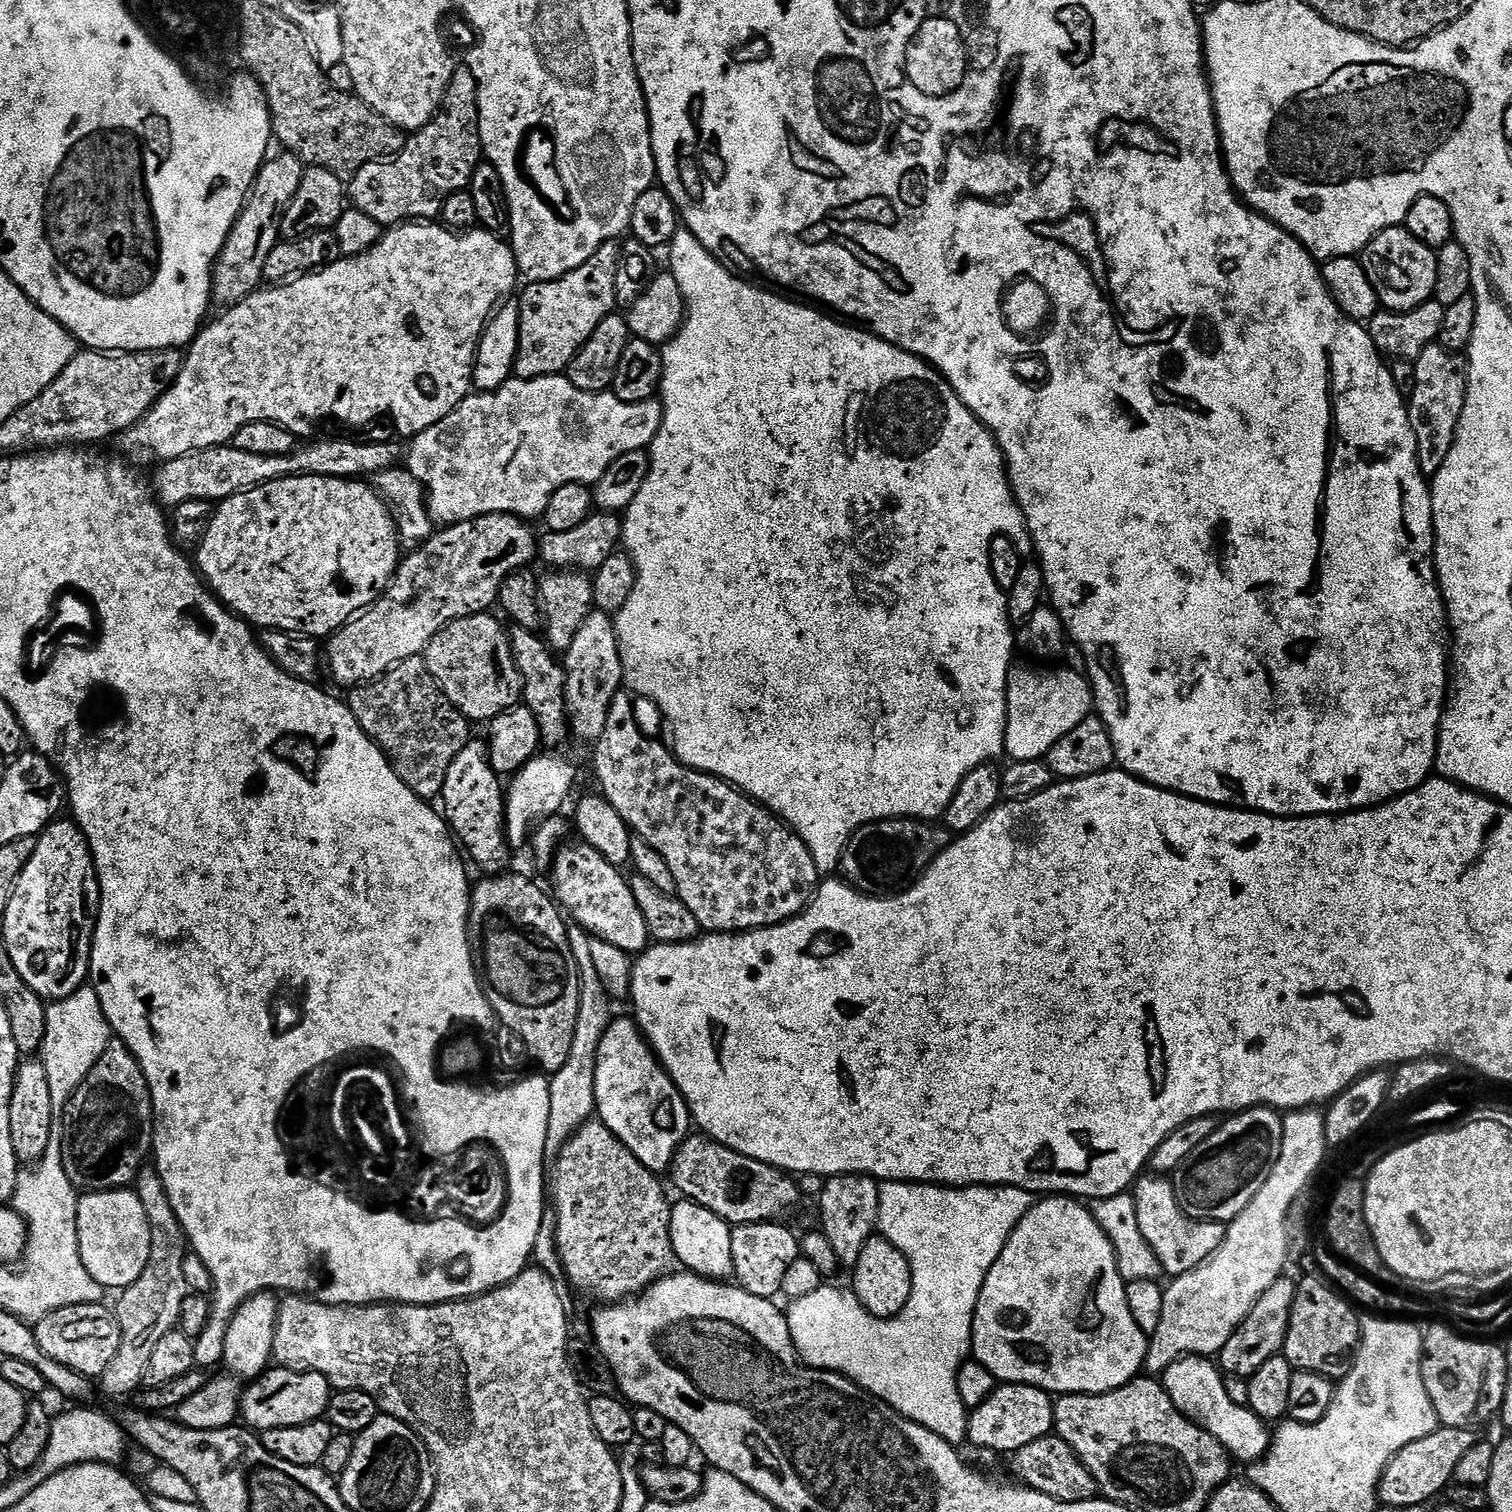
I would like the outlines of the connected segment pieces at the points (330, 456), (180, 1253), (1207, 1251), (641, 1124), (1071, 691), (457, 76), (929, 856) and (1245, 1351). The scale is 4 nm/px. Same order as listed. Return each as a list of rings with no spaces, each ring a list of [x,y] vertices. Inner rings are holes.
[[[316,440],[313,444],[301,443],[287,452],[285,456],[263,456],[262,454],[246,454],[246,450],[238,450],[231,446],[207,448],[190,454],[182,454],[173,460],[165,460],[156,472],[154,492],[159,503],[164,506],[175,506],[191,500],[207,500],[219,502],[235,492],[247,492],[268,480],[281,480],[287,476],[343,476],[345,478],[366,478],[377,472],[393,467],[396,460],[401,459],[402,448],[396,444],[359,444],[356,440]]]
[[[155,1167],[140,1169],[134,1191],[150,1222],[150,1262],[146,1262],[146,1270],[138,1274],[138,1282],[123,1289],[119,1293],[120,1301],[114,1304],[122,1342],[118,1346],[118,1354],[114,1354],[114,1362],[110,1362],[110,1366],[106,1366],[106,1370],[98,1377],[99,1391],[101,1388],[108,1396],[131,1397],[143,1385],[146,1365],[150,1362],[154,1346],[158,1346],[158,1341],[166,1334],[177,1331],[182,1302],[190,1295],[183,1269],[184,1260],[190,1253],[188,1237],[178,1222],[178,1214],[174,1214],[174,1206],[170,1206],[166,1186]]]
[[[1144,1174],[1134,1185],[1134,1207],[1138,1214],[1138,1230],[1150,1242],[1150,1250],[1158,1254],[1158,1262],[1169,1277],[1175,1278],[1202,1266],[1222,1246],[1228,1233],[1223,1223],[1214,1220],[1195,1220],[1180,1208],[1173,1181],[1156,1174]]]
[[[613,1019],[606,1034],[602,1034],[594,1094],[599,1120],[629,1148],[634,1158],[651,1172],[667,1173],[680,1144],[690,1135],[690,1113],[683,1094],[656,1059],[656,1053],[644,1039],[635,1019]]]
[[[1024,662],[1028,664],[1017,663],[1008,672],[1008,689],[1006,690],[1006,698],[1008,699],[1008,721],[1006,722],[1006,742],[1004,750],[1013,761],[1017,760],[1039,760],[1047,757],[1048,751],[1054,746],[1054,742],[1058,742],[1058,738],[1062,738],[1066,734],[1070,734],[1070,730],[1074,730],[1074,726],[1078,726],[1078,722],[1082,722],[1094,708],[1094,697],[1092,695],[1092,685],[1081,673],[1075,672],[1067,666],[1059,666],[1060,668],[1052,668],[1056,666],[1037,666],[1032,662]]]
[[[460,66],[453,71],[440,109],[428,125],[411,133],[397,156],[367,164],[351,173],[346,196],[351,207],[370,214],[374,222],[385,226],[428,222],[443,213],[450,194],[465,191],[471,185],[474,170],[480,163],[478,82],[469,68]]]
[[[915,818],[875,820],[849,838],[839,871],[847,883],[868,896],[899,896],[923,876],[949,843],[948,829],[936,822],[924,823]]]
[[[1288,1279],[1276,1280],[1274,1286],[1270,1286],[1270,1290],[1266,1290],[1262,1298],[1258,1298],[1258,1302],[1254,1302],[1250,1314],[1246,1314],[1246,1318],[1237,1326],[1234,1334],[1230,1334],[1226,1346],[1222,1346],[1222,1350],[1218,1353],[1218,1363],[1229,1377],[1250,1377],[1263,1364],[1270,1362],[1270,1358],[1283,1353],[1297,1286],[1295,1279]]]

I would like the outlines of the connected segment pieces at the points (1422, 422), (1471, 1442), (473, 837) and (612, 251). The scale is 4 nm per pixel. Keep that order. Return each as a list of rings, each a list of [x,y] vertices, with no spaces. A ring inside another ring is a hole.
[[[1437,342],[1426,346],[1426,350],[1422,350],[1422,354],[1414,363],[1416,366],[1416,385],[1414,386],[1414,394],[1407,397],[1406,400],[1408,417],[1410,418],[1410,426],[1414,430],[1414,438],[1418,442],[1420,468],[1424,471],[1425,477],[1431,478],[1436,475],[1438,470],[1442,470],[1442,462],[1446,462],[1446,458],[1454,446],[1458,422],[1462,418],[1462,410],[1468,393],[1468,362],[1461,353],[1443,348]]]
[[[1438,1426],[1426,1438],[1402,1446],[1398,1454],[1386,1466],[1380,1479],[1379,1503],[1383,1506],[1427,1505],[1436,1495],[1443,1493],[1454,1481],[1454,1470],[1458,1470],[1458,1461],[1478,1443],[1475,1431],[1467,1428],[1445,1428]]]
[[[472,738],[469,739],[466,746],[462,746],[458,758],[454,758],[454,762],[450,762],[450,770],[446,774],[446,782],[442,793],[442,801],[444,800],[442,815],[448,821],[453,837],[462,845],[467,859],[469,861],[472,859],[481,868],[481,873],[489,876],[507,873],[509,871],[508,863],[512,860],[513,852],[508,842],[508,830],[504,827],[506,788],[503,783],[501,785],[500,783],[502,783],[502,777],[492,765],[487,743],[483,739]]]
[[[607,240],[589,260],[582,262],[578,270],[570,270],[562,278],[547,280],[544,284],[535,282],[527,285],[524,293],[519,293],[520,337],[516,355],[515,375],[521,380],[533,380],[543,376],[555,376],[567,369],[569,362],[578,354],[585,342],[598,330],[598,322],[614,312],[614,274],[618,266],[620,249],[616,240]]]

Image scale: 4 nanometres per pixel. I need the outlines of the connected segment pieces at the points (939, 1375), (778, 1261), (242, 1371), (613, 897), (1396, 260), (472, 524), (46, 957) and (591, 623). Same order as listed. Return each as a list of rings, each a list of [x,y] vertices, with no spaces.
[[[890,1180],[880,1184],[880,1223],[878,1225],[879,1235],[888,1239],[895,1248],[908,1259],[908,1265],[912,1271],[912,1293],[910,1302],[900,1312],[899,1316],[892,1317],[891,1320],[879,1320],[877,1316],[859,1314],[860,1316],[848,1316],[848,1312],[842,1305],[836,1304],[836,1296],[832,1292],[827,1292],[827,1287],[821,1286],[814,1290],[806,1298],[798,1298],[791,1301],[787,1309],[788,1329],[792,1335],[792,1341],[796,1347],[796,1355],[805,1364],[812,1368],[826,1368],[829,1372],[841,1372],[842,1375],[855,1382],[859,1388],[864,1388],[872,1396],[885,1400],[894,1410],[901,1412],[906,1418],[926,1426],[934,1434],[938,1434],[946,1442],[960,1446],[964,1440],[967,1441],[970,1436],[970,1412],[965,1408],[962,1398],[958,1392],[958,1370],[964,1365],[964,1361],[969,1359],[970,1349],[972,1347],[972,1319],[976,1313],[976,1303],[980,1297],[980,1291],[984,1285],[986,1274],[994,1262],[998,1262],[998,1254],[1006,1246],[1010,1234],[1026,1218],[1026,1214],[1034,1203],[1033,1193],[1025,1188],[1015,1188],[1005,1184],[983,1184],[973,1188],[946,1188],[939,1184],[910,1184],[902,1180]]]
[[[769,1222],[767,1224],[737,1224],[732,1228],[732,1271],[734,1273],[734,1280],[739,1287],[745,1288],[750,1294],[760,1296],[764,1300],[772,1300],[781,1295],[780,1287],[782,1286],[782,1278],[786,1275],[786,1269],[790,1266],[790,1262],[801,1259],[800,1255],[800,1240],[788,1228],[783,1228],[783,1223]]]
[[[275,1291],[259,1292],[242,1304],[228,1323],[222,1361],[223,1367],[228,1367],[237,1377],[216,1376],[213,1380],[211,1377],[205,1383],[204,1388],[198,1390],[198,1394],[194,1394],[194,1398],[186,1398],[186,1402],[182,1402],[180,1407],[175,1409],[175,1419],[194,1430],[231,1428],[237,1423],[242,1412],[242,1383],[240,1384],[240,1380],[251,1382],[269,1371],[273,1363],[274,1330],[279,1313],[280,1300]]]
[[[565,843],[550,865],[551,891],[559,907],[569,917],[572,915],[571,919],[581,924],[589,936],[610,942],[610,946],[618,946],[618,950],[629,954],[643,952],[650,944],[646,918],[642,918],[642,910],[638,910],[638,902],[634,902],[632,885],[626,876],[624,880],[625,873],[606,862],[589,844],[572,843]]]
[[[1397,226],[1388,228],[1384,232],[1379,232],[1375,238],[1369,242],[1366,249],[1366,257],[1363,266],[1368,272],[1370,282],[1378,294],[1381,305],[1390,312],[1409,312],[1418,305],[1425,304],[1427,300],[1433,299],[1436,290],[1436,279],[1438,278],[1438,266],[1436,265],[1436,252],[1427,248],[1414,234],[1408,232],[1407,227]]]
[[[486,514],[479,516],[473,520],[467,520],[461,524],[449,524],[441,527],[433,536],[431,536],[420,548],[414,552],[407,553],[401,559],[400,565],[396,567],[396,573],[392,575],[392,581],[388,584],[383,594],[377,598],[375,604],[371,608],[360,613],[359,616],[343,624],[337,632],[332,633],[326,640],[326,668],[332,671],[332,680],[336,684],[341,684],[344,690],[351,690],[369,680],[376,680],[383,672],[389,672],[395,664],[400,664],[406,658],[414,658],[421,655],[424,649],[427,648],[429,642],[450,622],[454,622],[458,618],[466,618],[467,616],[476,616],[480,612],[488,612],[491,609],[491,604],[495,605],[500,599],[500,583],[510,574],[527,569],[528,564],[538,556],[538,536],[537,533],[532,533],[532,528],[527,519],[511,516],[510,514]]]
[[[53,819],[52,823],[36,837],[34,858],[30,858],[30,862],[26,862],[26,870],[22,870],[14,894],[10,898],[10,906],[6,906],[6,914],[2,918],[2,924],[4,924],[2,939],[6,942],[6,950],[10,950],[10,962],[14,962],[14,970],[18,970],[18,974],[22,974],[22,982],[26,982],[26,986],[30,986],[30,990],[37,992],[46,1002],[61,1000],[74,994],[74,990],[85,987],[86,981],[89,979],[88,967],[92,957],[92,934],[96,930],[96,916],[100,913],[100,883],[96,877],[96,863],[92,860],[88,839],[75,822],[71,819],[64,819]]]
[[[594,610],[582,622],[574,642],[563,653],[564,700],[568,704],[570,732],[580,740],[595,742],[606,730],[610,706],[624,684],[622,658],[618,646],[615,619],[607,612]]]

